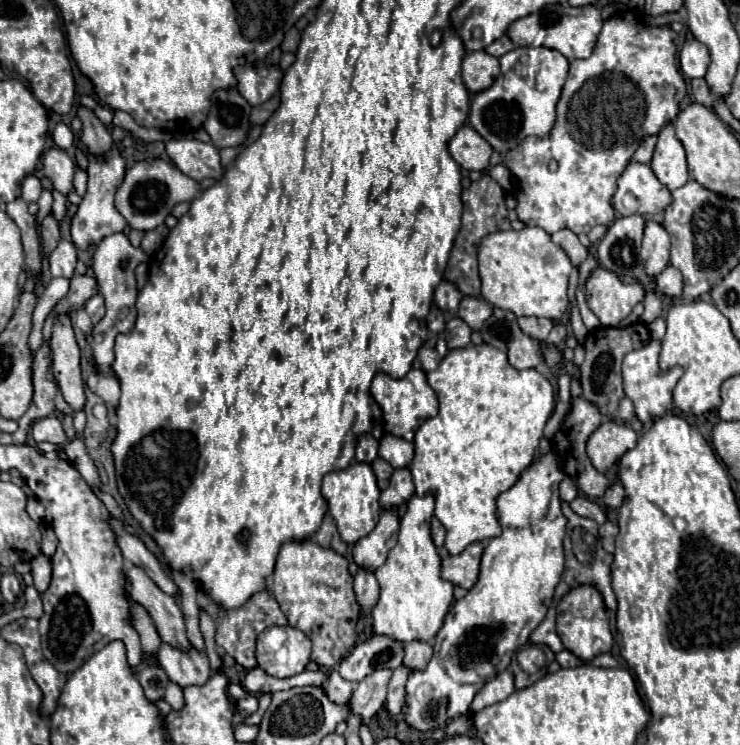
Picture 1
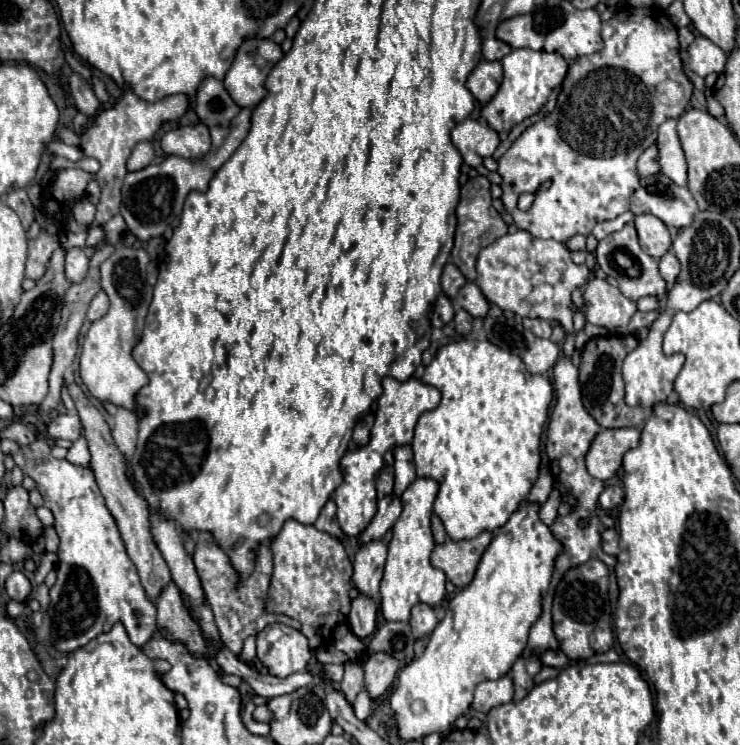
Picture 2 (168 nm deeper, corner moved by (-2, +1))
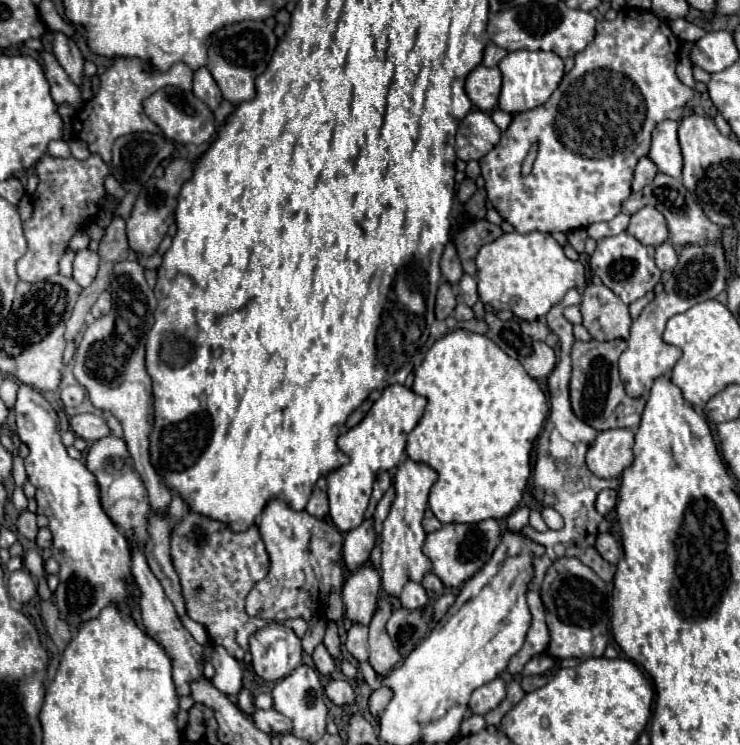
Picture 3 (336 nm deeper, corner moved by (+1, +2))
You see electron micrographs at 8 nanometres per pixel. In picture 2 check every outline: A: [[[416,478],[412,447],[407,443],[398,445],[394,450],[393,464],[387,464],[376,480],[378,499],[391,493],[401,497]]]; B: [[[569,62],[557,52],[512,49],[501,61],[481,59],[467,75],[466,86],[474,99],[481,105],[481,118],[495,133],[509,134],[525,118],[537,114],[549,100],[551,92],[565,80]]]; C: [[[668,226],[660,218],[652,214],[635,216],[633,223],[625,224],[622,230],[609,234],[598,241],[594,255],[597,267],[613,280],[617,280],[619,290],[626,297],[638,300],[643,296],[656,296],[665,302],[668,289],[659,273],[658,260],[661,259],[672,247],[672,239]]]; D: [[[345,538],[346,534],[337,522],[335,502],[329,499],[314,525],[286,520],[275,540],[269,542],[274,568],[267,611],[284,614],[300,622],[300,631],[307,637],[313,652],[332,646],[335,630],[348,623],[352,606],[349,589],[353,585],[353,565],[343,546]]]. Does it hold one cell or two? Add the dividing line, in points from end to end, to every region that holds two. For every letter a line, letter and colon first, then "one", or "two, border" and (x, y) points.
A: two, border (393, 464), (393, 478), (394, 492)
B: two, border (500, 61), (502, 79), (493, 95), (481, 106)
C: two, border (633, 223), (641, 248), (657, 261)
D: two, border (314, 525), (316, 529), (326, 531), (342, 541)

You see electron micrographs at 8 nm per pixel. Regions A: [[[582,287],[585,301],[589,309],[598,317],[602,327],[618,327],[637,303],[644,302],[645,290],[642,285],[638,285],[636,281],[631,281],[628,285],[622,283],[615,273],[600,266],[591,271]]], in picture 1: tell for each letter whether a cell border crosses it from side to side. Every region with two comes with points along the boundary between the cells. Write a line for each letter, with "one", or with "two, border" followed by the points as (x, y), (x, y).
A: one

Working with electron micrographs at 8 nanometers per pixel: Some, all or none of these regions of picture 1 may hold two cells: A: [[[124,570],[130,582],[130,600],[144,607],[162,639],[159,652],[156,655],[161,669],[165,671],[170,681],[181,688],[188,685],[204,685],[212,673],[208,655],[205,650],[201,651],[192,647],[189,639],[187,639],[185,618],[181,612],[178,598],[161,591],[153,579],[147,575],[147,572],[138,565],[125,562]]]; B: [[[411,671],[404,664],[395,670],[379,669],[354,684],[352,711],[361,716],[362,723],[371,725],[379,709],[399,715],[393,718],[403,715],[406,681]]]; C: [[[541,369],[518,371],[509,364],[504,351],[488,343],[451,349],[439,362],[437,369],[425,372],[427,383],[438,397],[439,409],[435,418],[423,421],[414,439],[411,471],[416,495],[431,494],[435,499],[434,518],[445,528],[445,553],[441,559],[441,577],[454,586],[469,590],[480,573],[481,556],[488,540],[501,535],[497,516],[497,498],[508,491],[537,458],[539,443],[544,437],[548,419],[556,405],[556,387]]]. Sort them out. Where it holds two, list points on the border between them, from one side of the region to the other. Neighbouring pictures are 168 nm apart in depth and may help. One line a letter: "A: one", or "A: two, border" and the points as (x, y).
A: two, border (162, 642), (168, 642), (185, 650), (191, 645)
B: two, border (393, 670), (387, 684), (384, 709)
C: two, border (484, 543), (477, 540), (470, 542), (457, 554), (445, 553)

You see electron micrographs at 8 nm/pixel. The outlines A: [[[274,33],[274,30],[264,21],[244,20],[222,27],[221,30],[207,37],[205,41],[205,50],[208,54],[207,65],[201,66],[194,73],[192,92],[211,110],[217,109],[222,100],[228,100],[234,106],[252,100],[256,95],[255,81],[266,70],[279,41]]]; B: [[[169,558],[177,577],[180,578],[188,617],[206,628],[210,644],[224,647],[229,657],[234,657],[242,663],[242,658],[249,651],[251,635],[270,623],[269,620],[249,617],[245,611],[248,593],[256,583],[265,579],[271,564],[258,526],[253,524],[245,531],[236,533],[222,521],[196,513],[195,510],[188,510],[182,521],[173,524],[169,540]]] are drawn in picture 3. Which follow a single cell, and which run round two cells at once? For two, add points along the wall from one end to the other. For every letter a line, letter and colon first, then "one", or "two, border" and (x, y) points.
A: two, border (205, 65), (215, 82), (223, 99)
B: one

